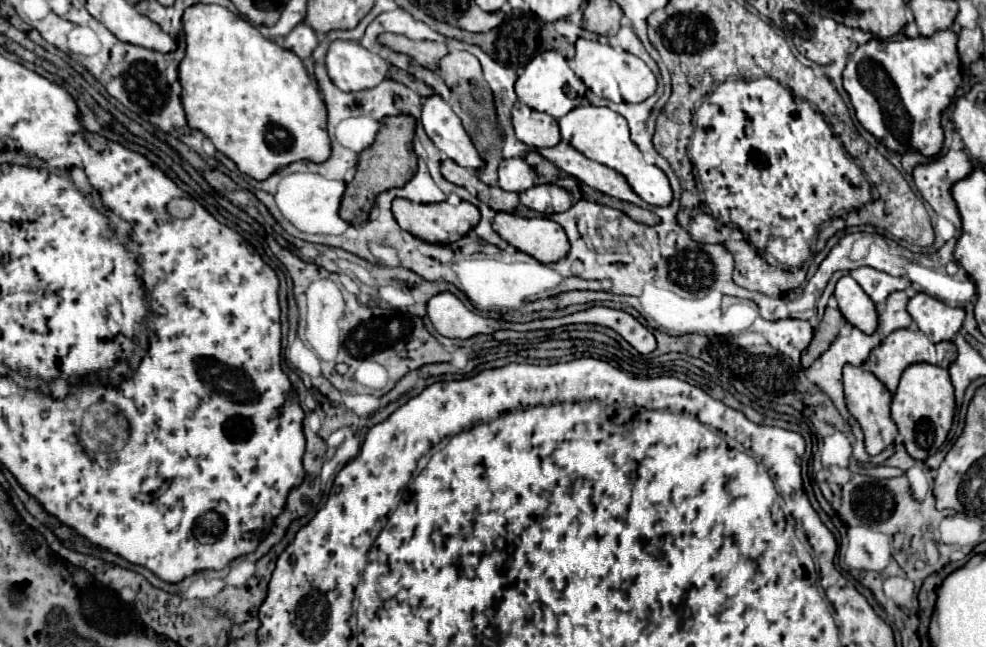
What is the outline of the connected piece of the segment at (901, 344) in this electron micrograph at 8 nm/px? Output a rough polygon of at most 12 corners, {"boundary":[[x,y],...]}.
{"boundary":[[921,330],[891,332],[867,366],[891,392],[907,366],[947,368],[953,342],[933,344]]}

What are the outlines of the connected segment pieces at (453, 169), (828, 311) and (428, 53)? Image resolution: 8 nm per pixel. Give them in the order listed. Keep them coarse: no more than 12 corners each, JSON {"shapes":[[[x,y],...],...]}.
{"shapes":[[[441,162],[445,180],[459,184],[459,164]],[[825,308],[811,344],[801,354],[809,368],[845,324],[837,308]],[[381,34],[379,42],[411,56],[433,72],[449,52],[445,44],[415,42],[399,34]]]}

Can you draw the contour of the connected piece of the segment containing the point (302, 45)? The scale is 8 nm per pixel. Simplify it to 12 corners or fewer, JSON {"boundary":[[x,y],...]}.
{"boundary":[[305,22],[285,36],[285,48],[309,58],[317,48],[315,30]]}

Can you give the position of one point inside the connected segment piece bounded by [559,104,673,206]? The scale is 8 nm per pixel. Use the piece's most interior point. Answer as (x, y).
(603, 135)

